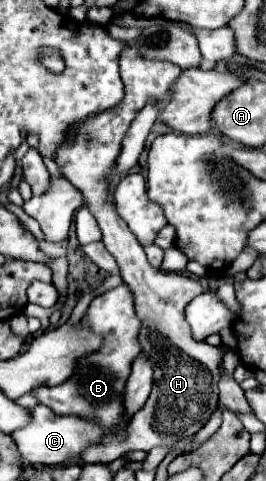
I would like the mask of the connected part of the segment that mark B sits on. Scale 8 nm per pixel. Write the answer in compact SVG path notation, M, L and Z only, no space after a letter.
M120 284L100 296L96 296L88 310L82 316L80 324L94 334L102 336L102 348L94 354L80 358L76 372L60 386L40 386L30 394L54 410L54 414L74 414L78 418L86 418L96 422L102 428L114 428L124 422L124 388L130 376L132 360L142 352L138 346L138 330L142 322L138 322L138 314L134 314L134 298L130 298L130 290L126 284Z

